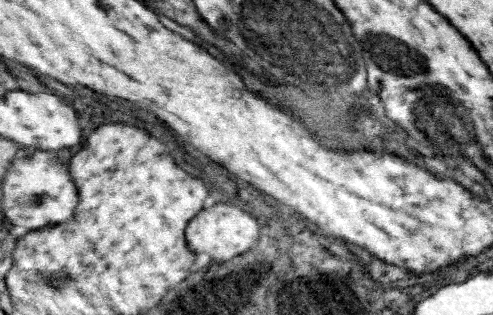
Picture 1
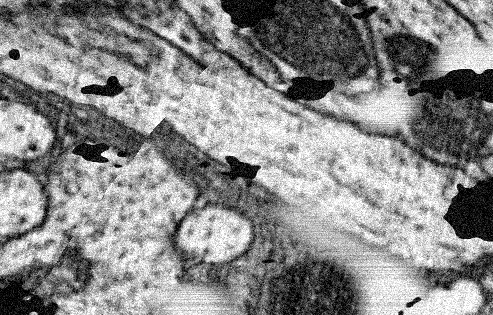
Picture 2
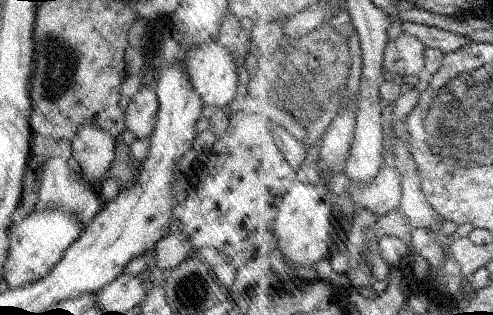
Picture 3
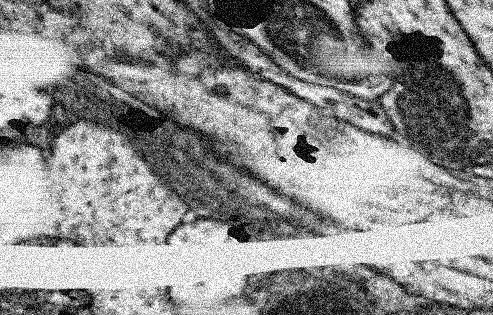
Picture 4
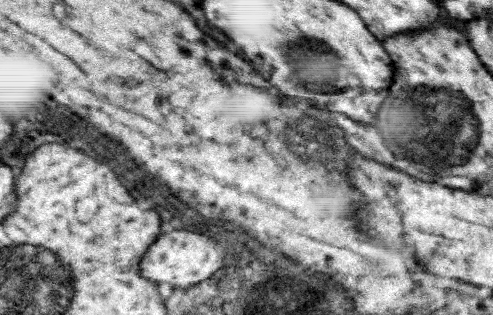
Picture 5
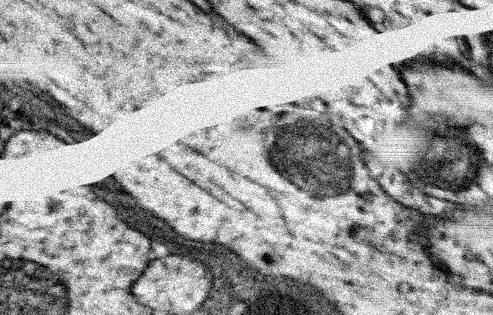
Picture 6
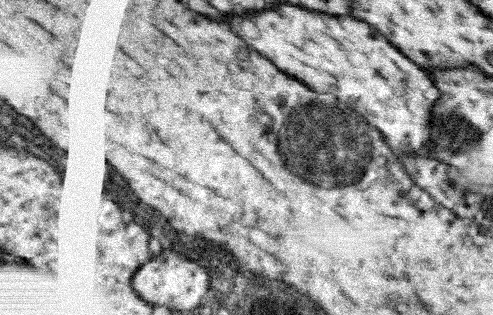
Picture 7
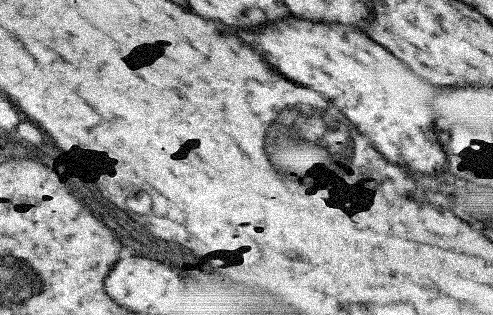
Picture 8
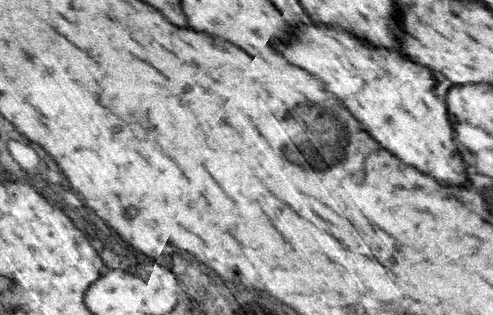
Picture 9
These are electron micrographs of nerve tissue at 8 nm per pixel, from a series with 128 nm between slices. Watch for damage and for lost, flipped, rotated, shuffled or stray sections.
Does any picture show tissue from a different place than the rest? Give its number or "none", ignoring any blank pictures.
3

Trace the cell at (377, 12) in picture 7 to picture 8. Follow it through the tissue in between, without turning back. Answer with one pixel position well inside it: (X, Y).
(445, 41)

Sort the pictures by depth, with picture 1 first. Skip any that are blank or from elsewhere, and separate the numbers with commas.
1, 2, 4, 5, 6, 7, 8, 9

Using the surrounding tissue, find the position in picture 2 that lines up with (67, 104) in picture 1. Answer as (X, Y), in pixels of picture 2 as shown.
(60, 114)

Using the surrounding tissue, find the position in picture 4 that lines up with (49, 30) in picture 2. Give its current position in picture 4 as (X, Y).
(68, 4)

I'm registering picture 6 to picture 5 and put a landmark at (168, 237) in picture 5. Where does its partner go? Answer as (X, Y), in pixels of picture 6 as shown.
(173, 254)

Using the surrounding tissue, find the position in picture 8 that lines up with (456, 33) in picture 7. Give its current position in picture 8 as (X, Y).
(445, 31)

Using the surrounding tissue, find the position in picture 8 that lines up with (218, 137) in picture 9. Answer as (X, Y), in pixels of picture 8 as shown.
(213, 148)

